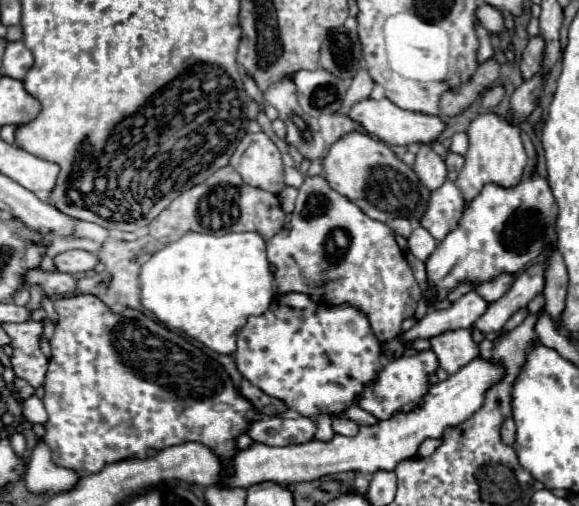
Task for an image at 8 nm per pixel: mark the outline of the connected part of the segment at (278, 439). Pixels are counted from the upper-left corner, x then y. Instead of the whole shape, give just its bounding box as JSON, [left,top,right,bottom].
[248,417,316,445]

